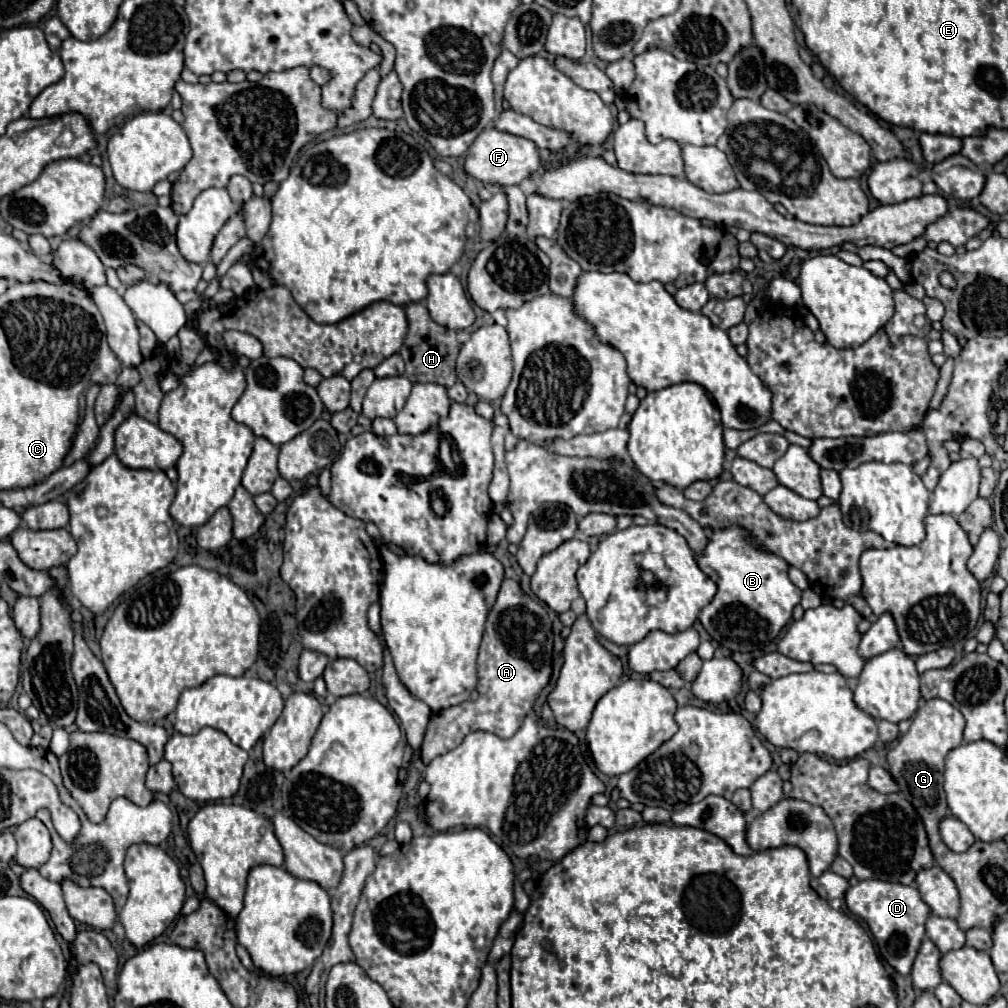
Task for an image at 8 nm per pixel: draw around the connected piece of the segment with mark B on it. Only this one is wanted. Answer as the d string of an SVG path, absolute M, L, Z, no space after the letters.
M730 524L726 528L714 530L708 536L708 544L702 552L696 554L696 562L698 566L716 582L718 592L712 598L712 602L708 606L702 608L700 612L700 622L704 626L704 630L722 646L730 648L732 652L754 652L754 650L762 650L766 644L770 644L780 630L788 624L788 620L792 618L792 610L794 606L800 602L802 598L802 590L796 588L788 576L788 564L786 560L782 560L780 556L756 546L752 542L752 532L740 524Z

